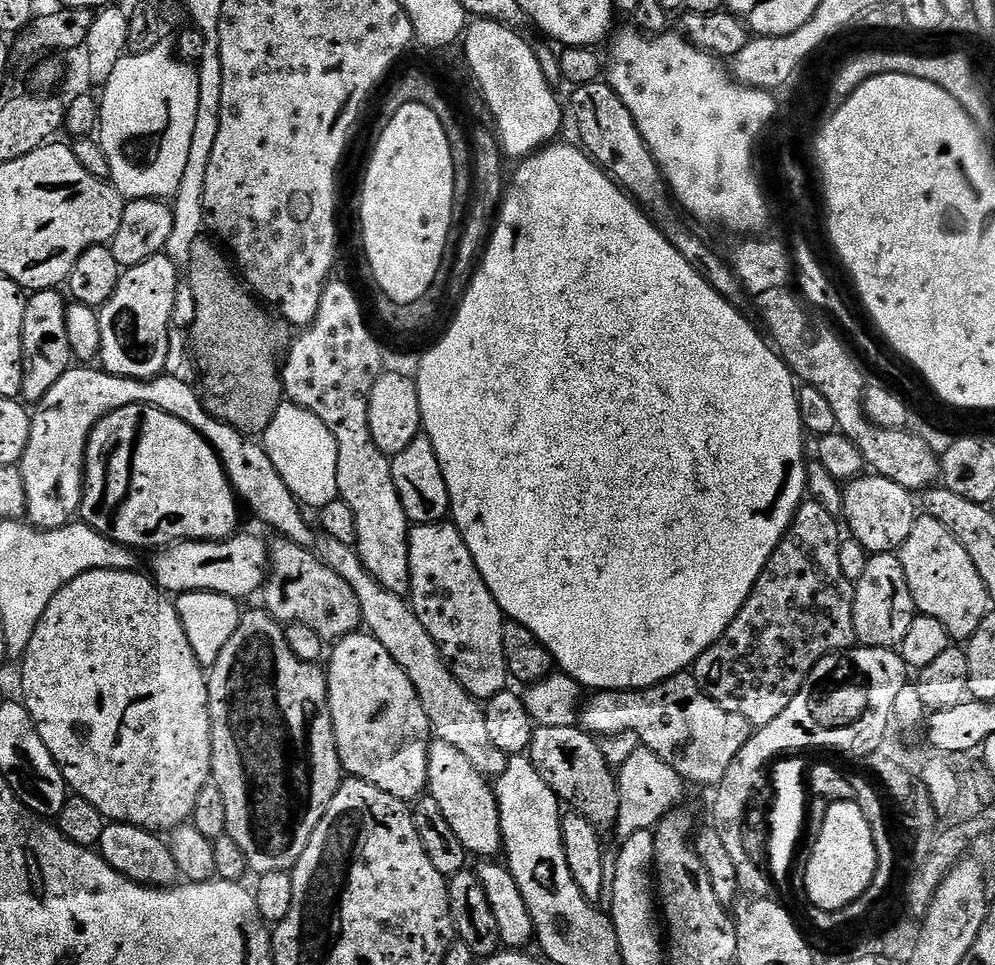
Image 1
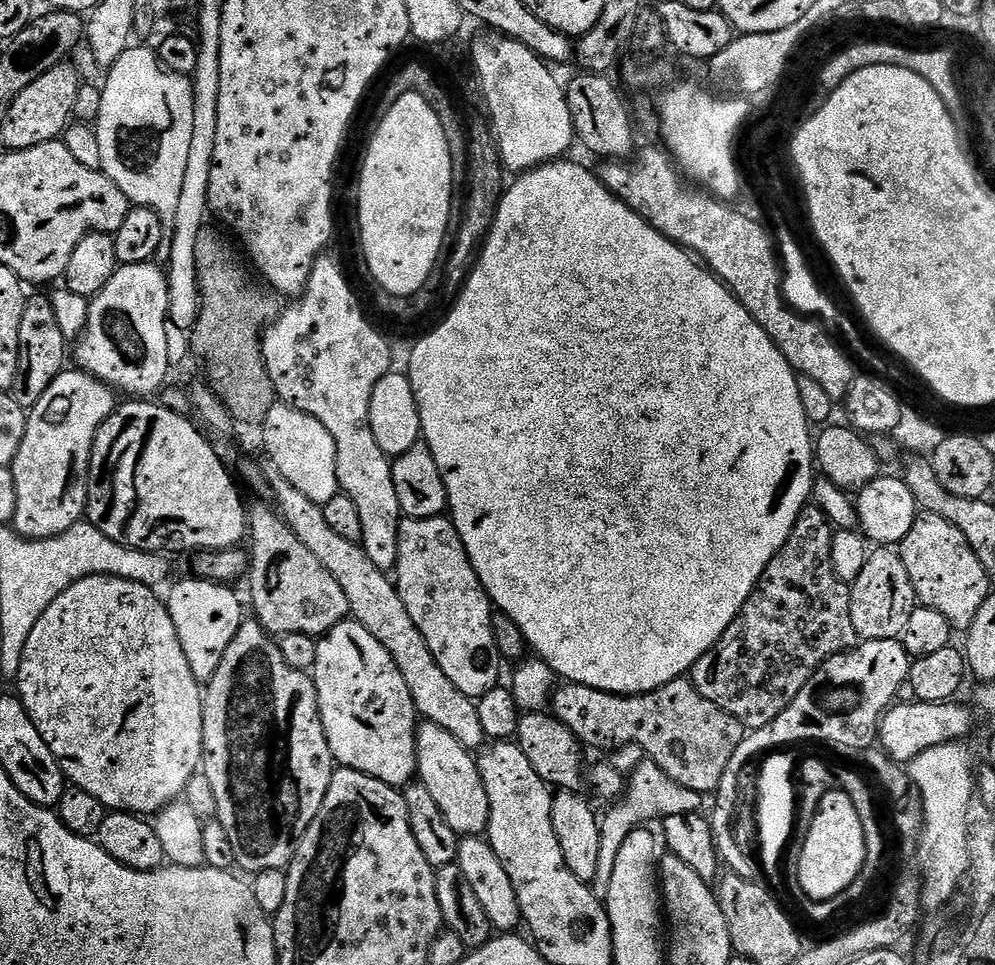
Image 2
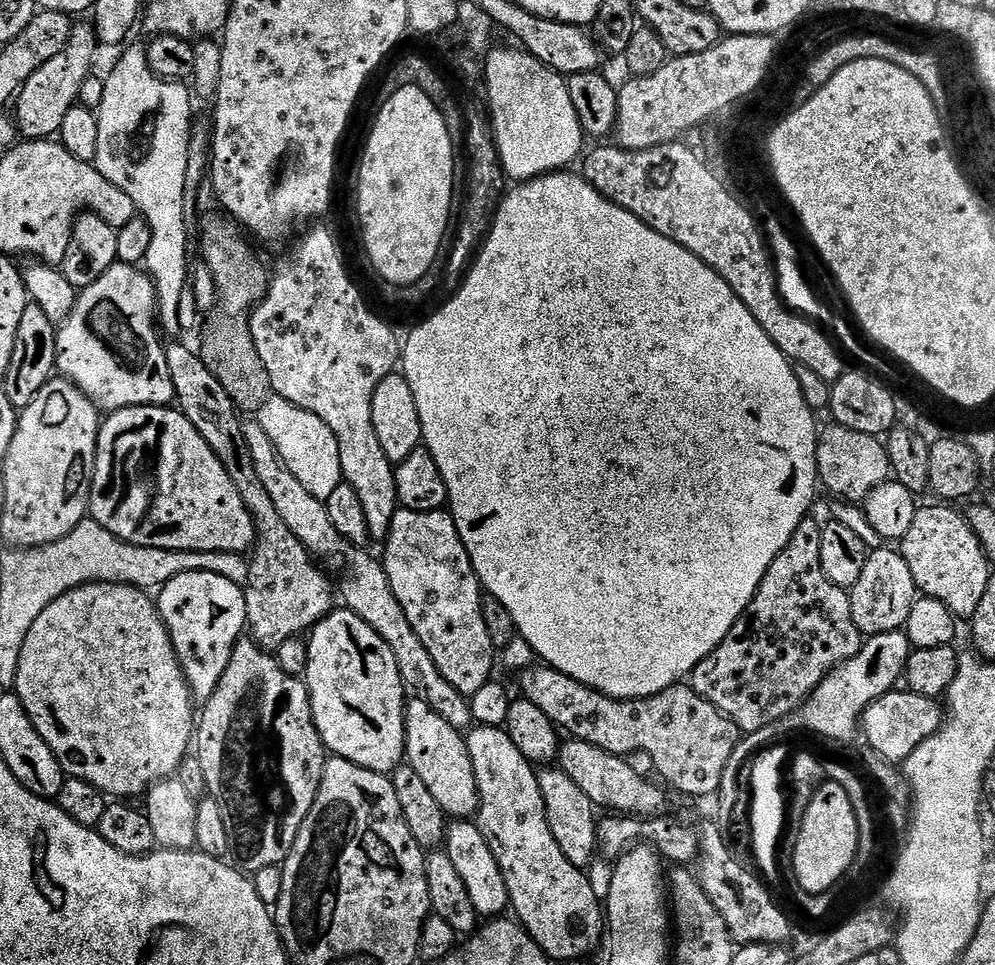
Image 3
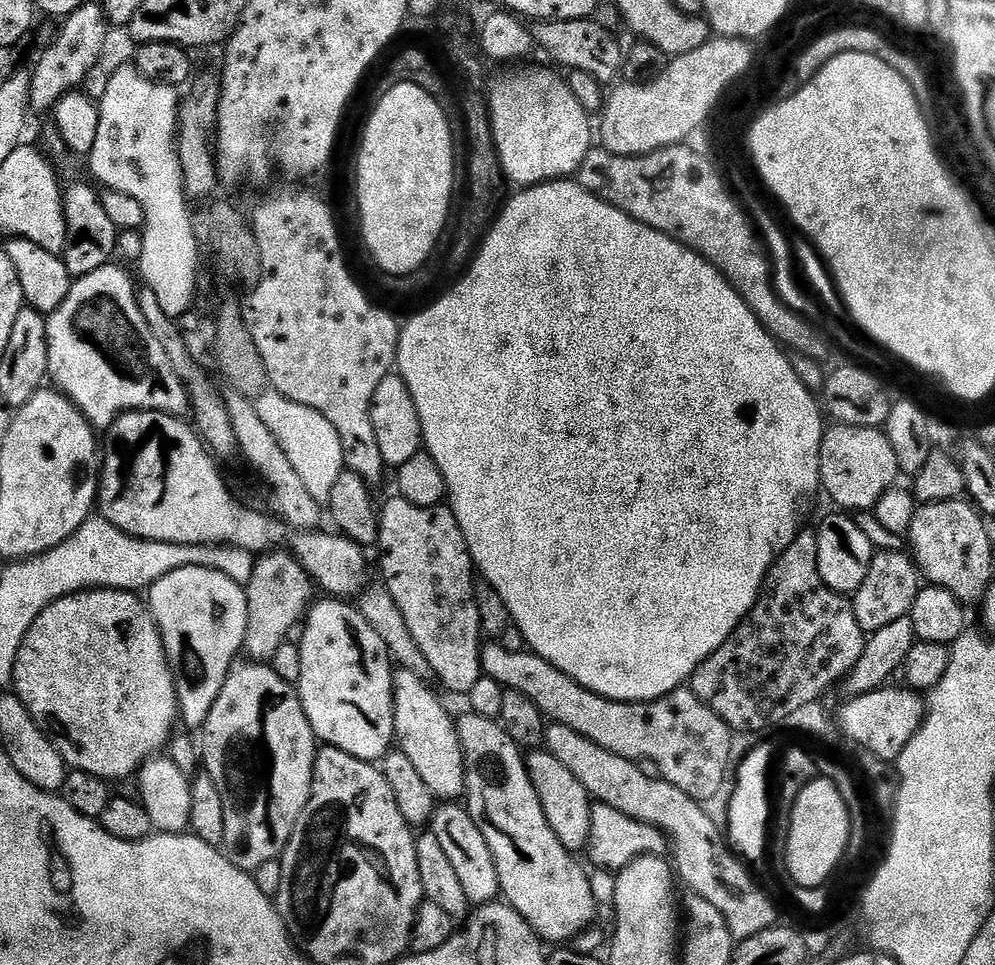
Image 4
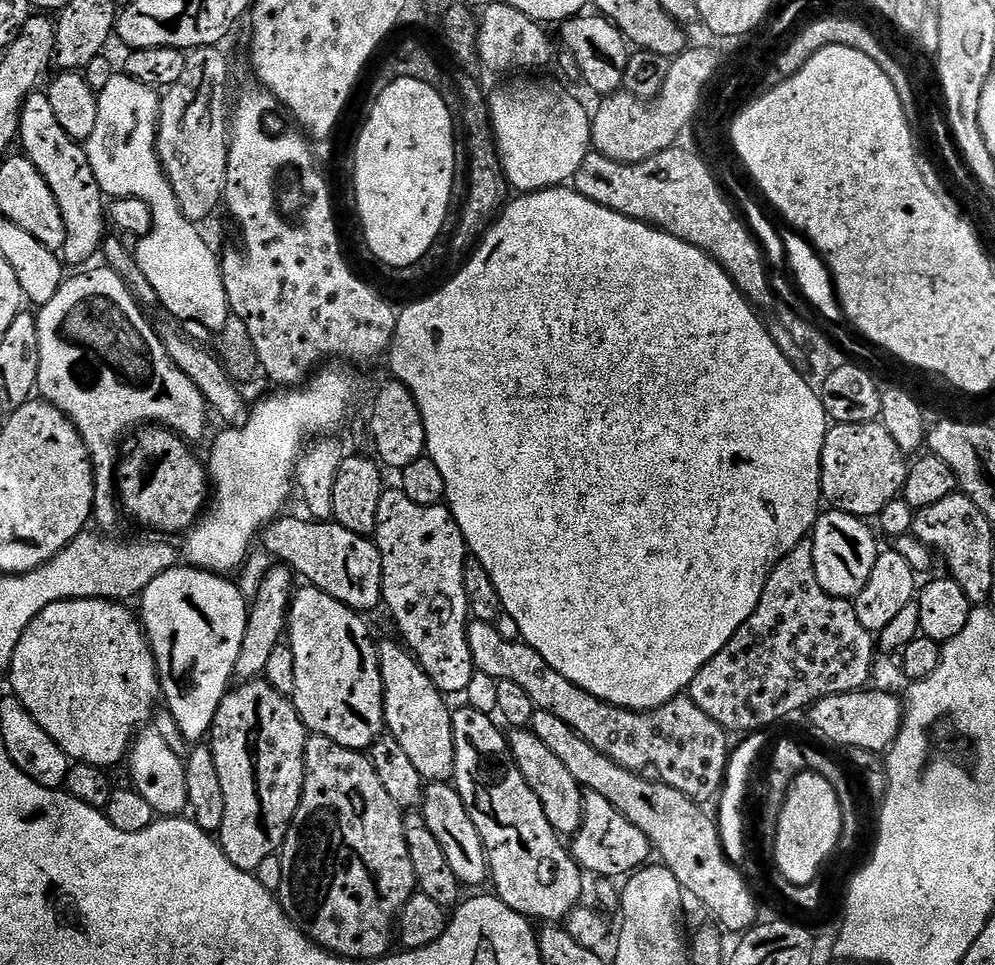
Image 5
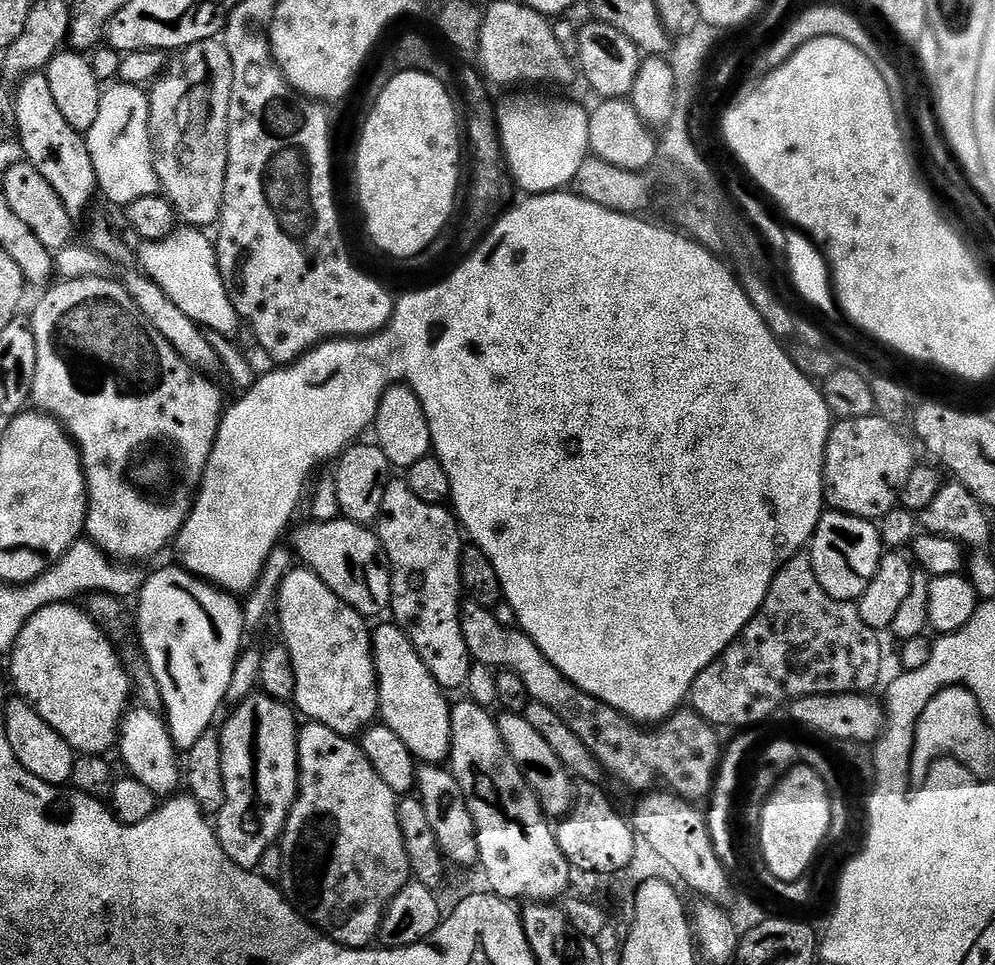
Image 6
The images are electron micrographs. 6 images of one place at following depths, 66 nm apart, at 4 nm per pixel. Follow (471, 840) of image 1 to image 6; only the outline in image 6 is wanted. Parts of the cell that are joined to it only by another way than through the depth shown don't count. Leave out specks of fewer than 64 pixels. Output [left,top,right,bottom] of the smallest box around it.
[372,622,452,765]

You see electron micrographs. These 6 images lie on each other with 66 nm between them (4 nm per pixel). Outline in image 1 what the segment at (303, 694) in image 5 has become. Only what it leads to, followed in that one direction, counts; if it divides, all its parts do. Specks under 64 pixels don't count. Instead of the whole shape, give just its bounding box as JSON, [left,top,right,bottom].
[326,630,434,802]

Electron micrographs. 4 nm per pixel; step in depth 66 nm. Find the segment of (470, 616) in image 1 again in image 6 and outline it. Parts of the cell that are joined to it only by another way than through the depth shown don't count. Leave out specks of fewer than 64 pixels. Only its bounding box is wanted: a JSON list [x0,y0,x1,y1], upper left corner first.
[374,478,474,690]

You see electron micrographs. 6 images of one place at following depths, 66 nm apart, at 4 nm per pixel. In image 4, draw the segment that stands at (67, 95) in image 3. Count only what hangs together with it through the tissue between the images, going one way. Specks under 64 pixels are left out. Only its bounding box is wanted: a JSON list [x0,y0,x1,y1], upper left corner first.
[32,2,110,113]

